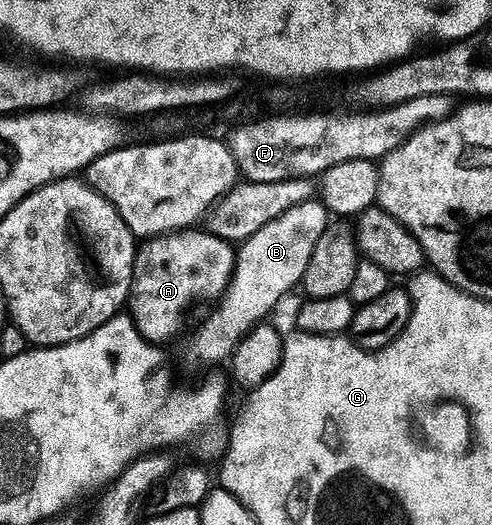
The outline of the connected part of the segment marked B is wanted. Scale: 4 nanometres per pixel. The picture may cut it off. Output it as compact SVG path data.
M321 199L306 200L288 210L237 249L238 265L234 267L234 281L217 305L218 310L206 320L206 325L194 336L190 356L202 364L222 364L231 359L238 344L255 327L271 319L270 311L303 283L313 251L320 238L330 228L332 215Z

